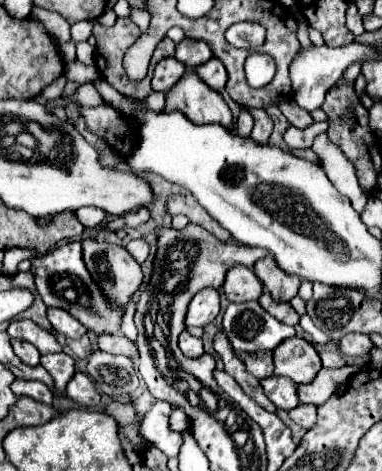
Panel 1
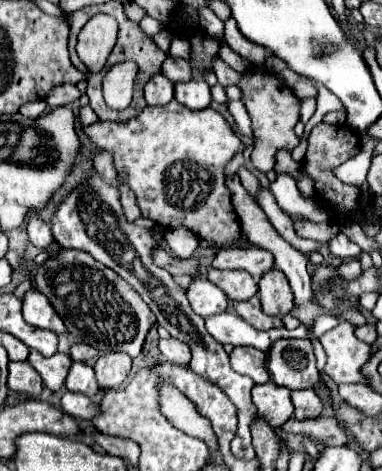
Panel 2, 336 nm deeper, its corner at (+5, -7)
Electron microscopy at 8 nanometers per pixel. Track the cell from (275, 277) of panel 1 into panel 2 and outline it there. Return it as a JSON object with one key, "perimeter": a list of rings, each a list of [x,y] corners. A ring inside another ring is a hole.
{"perimeter":[[[272,269],[272,271],[264,273],[258,283],[258,293],[260,293],[260,301],[262,301],[262,311],[268,315],[284,317],[294,307],[292,289],[282,271]]]}

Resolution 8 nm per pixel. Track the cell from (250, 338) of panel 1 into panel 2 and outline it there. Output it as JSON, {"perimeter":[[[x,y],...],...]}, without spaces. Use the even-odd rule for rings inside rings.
{"perimeter":[[[220,313],[220,315],[212,315],[206,319],[206,329],[208,333],[222,345],[230,343],[234,347],[240,345],[248,345],[248,347],[256,347],[260,351],[268,351],[270,345],[276,339],[288,339],[288,337],[308,337],[306,327],[300,325],[296,329],[270,329],[270,331],[258,331],[254,327],[250,327],[244,319],[240,319],[234,313]]]}

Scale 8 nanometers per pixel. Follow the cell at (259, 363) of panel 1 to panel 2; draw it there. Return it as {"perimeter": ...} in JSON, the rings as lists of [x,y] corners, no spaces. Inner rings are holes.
{"perimeter":[[[234,347],[230,353],[230,365],[236,373],[250,377],[254,383],[266,383],[270,379],[266,369],[266,353],[254,347]]]}

